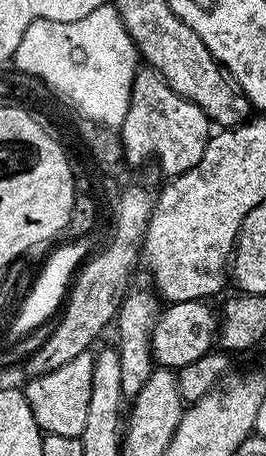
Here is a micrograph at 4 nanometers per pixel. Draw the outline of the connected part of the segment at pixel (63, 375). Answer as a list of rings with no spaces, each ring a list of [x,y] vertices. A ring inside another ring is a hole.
[[[90,351],[81,353],[65,366],[58,367],[52,373],[30,377],[26,382],[25,395],[29,402],[29,410],[33,410],[33,418],[39,431],[44,434],[66,434],[69,438],[80,437],[85,430],[85,421],[89,414],[89,393],[93,390],[93,366],[95,356]]]

